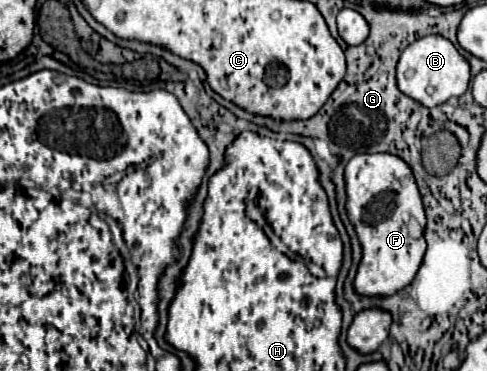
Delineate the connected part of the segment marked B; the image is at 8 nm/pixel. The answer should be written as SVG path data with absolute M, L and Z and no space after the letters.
M430 34L430 36L418 38L402 52L398 68L396 68L396 80L398 80L398 88L406 96L432 108L432 106L444 104L452 98L460 98L468 90L470 64L454 48L454 44L448 38L444 38L440 34Z

